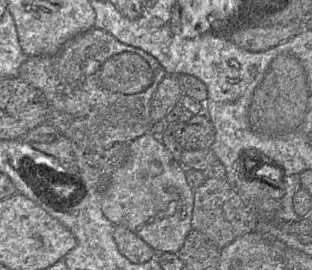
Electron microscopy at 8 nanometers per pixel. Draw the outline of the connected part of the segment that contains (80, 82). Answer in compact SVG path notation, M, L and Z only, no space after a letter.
M94 27L73 37L55 55L28 57L19 69L18 78L45 95L48 102L45 123L86 151L101 151L115 143L130 143L151 131L151 100L166 75L166 70L152 55Z

